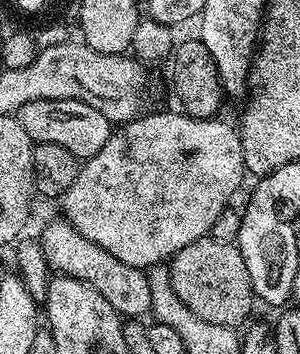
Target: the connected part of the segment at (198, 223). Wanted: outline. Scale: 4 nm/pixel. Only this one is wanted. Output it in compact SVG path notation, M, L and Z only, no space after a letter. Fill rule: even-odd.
M176 112L176 114L146 114L144 113L136 118L134 122L122 123L112 133L111 139L103 145L101 152L97 152L80 165L77 180L73 180L73 184L61 199L63 210L67 213L64 214L66 221L71 222L73 228L77 228L77 232L81 232L81 236L85 236L85 240L93 240L93 244L105 248L105 252L113 252L113 256L117 256L117 260L121 260L121 264L129 264L140 268L156 266L164 260L170 259L181 248L199 241L200 238L208 237L214 222L220 216L222 210L229 206L232 201L230 198L234 196L239 181L242 180L243 174L245 175L239 132L232 123L230 126L229 123L219 122L220 120L215 118L190 118L188 114L182 112Z

